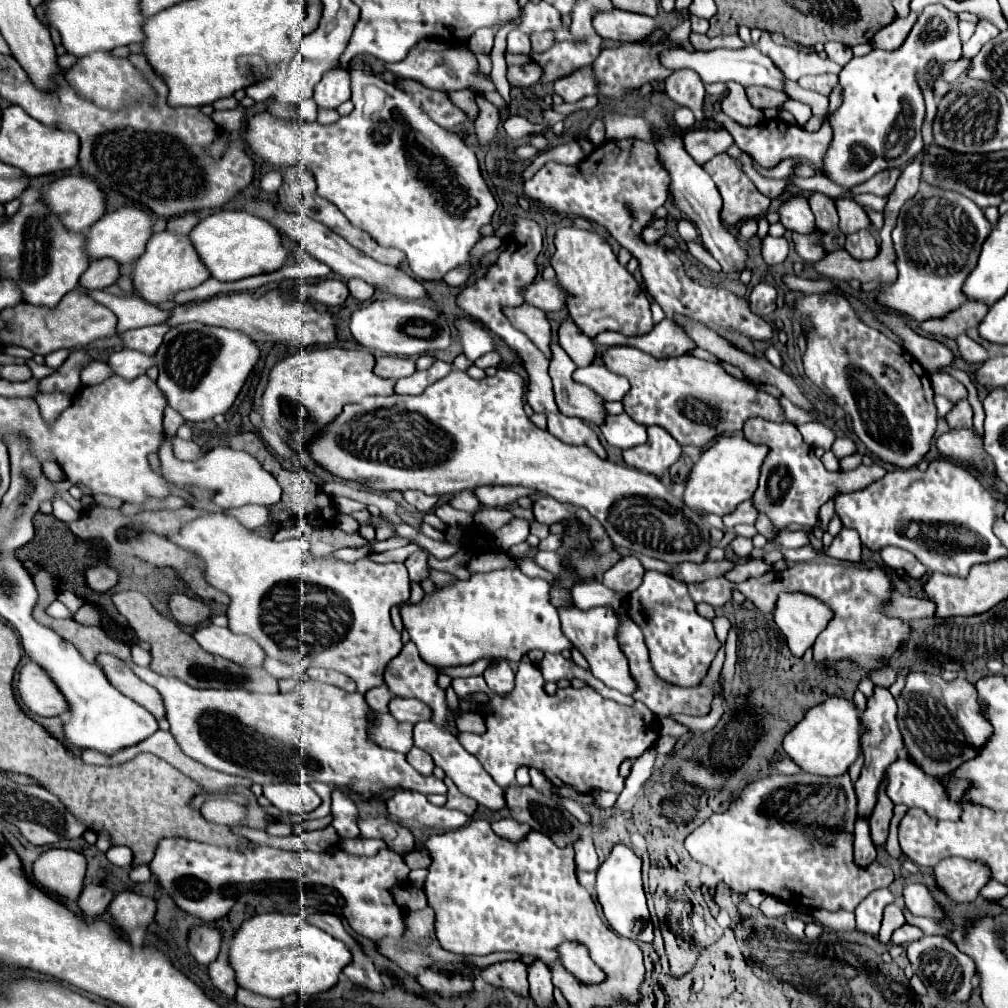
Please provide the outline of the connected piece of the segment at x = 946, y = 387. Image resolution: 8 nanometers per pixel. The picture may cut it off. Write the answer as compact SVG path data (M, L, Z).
M935 372L931 376L931 384L935 388L935 394L943 394L953 402L957 402L961 398L967 398L967 388L947 372Z

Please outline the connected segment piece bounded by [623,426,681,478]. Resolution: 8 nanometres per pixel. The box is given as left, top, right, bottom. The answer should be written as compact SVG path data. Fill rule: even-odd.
M647 426L647 442L641 446L633 446L623 450L623 460L637 468L651 472L655 476L663 476L671 464L675 464L681 456L681 446L677 440L659 426Z

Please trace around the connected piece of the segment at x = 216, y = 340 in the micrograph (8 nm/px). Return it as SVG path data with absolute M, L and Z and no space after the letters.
M197 322L179 324L165 334L165 340L155 354L155 364L159 368L157 386L187 422L213 420L213 416L225 414L231 408L249 372L257 364L259 354L255 340L239 330Z

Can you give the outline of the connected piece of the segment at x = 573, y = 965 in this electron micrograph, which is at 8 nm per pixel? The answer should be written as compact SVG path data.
M565 942L559 946L559 952L565 968L571 970L579 980L591 982L591 984L603 980L603 972L599 972L599 968L591 962L585 946L575 942Z

